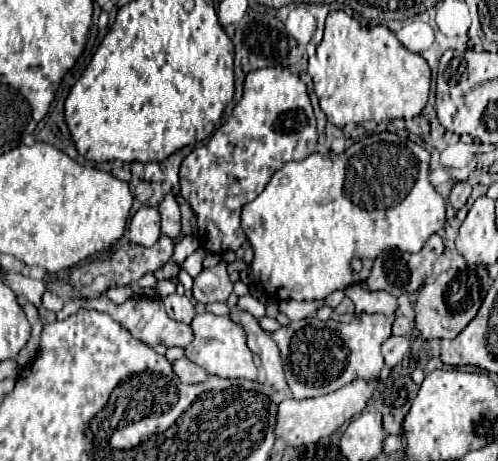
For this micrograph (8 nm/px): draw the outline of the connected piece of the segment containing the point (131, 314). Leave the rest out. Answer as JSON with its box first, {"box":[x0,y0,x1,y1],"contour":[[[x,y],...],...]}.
{"box":[58,297,192,347],"contour":[[[74,297],[70,301],[64,303],[64,309],[58,315],[58,319],[66,319],[70,315],[74,315],[78,309],[96,309],[100,313],[108,313],[112,315],[122,327],[126,327],[136,339],[140,339],[142,343],[154,347],[154,345],[166,345],[166,347],[186,347],[192,341],[192,329],[186,323],[178,323],[174,319],[170,319],[164,311],[164,305],[160,299],[128,299],[122,305],[114,305],[112,301],[108,301],[106,297],[98,297],[98,299],[80,299]]]}

